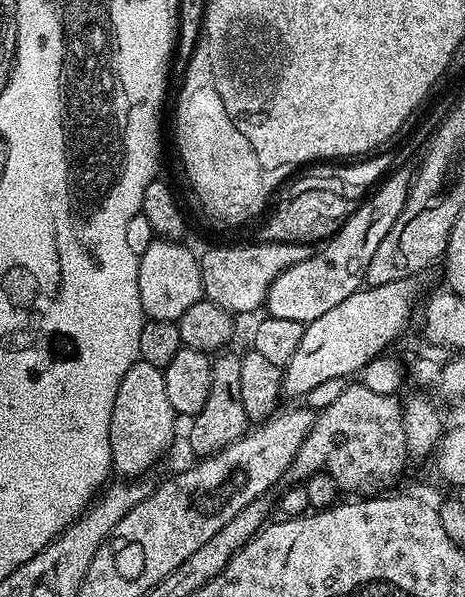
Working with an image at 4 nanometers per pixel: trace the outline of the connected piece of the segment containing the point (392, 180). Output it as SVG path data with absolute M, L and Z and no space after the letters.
M393 170L349 214L348 220L319 250L306 257L306 261L298 261L298 265L290 265L290 269L278 273L274 285L270 285L268 290L268 315L286 317L289 321L298 321L306 325L322 317L322 313L334 309L334 305L346 301L350 293L365 286L370 269L370 257L374 257L378 245L382 245L382 240L386 238L386 233L390 233L394 221L398 221L398 213L402 213L408 200L408 190L412 187L411 170L395 171Z

